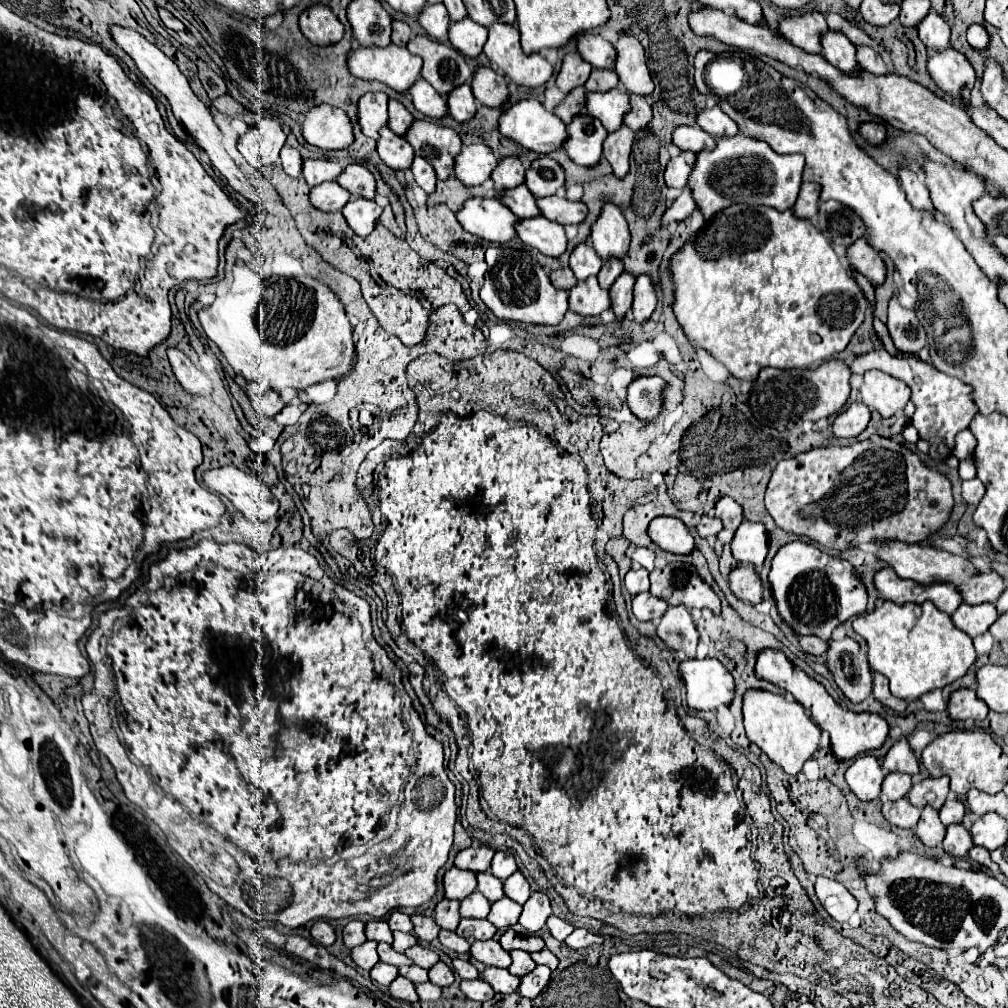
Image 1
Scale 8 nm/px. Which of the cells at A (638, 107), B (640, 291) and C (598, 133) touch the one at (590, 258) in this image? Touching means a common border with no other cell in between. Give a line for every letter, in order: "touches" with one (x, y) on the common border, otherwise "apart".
A: apart
B: apart
C: apart

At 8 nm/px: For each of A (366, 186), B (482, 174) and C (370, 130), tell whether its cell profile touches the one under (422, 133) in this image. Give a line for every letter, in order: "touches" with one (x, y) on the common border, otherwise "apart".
A: apart
B: touches (454, 159)
C: apart

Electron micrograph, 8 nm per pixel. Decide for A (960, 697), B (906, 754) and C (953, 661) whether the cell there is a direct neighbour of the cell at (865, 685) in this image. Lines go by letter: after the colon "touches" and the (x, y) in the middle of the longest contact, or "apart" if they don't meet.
A: apart
B: apart
C: touches (868, 661)

